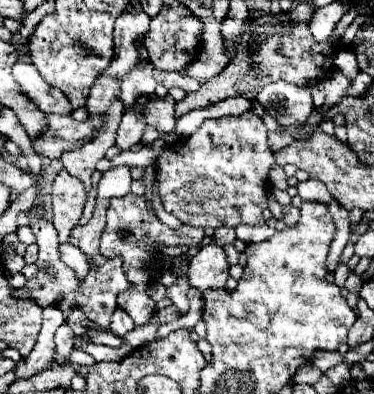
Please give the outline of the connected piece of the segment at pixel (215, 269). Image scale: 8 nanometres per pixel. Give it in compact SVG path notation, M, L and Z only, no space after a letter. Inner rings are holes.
M206 244L200 252L190 260L188 266L188 282L198 292L218 290L226 286L228 280L228 260L218 244Z

